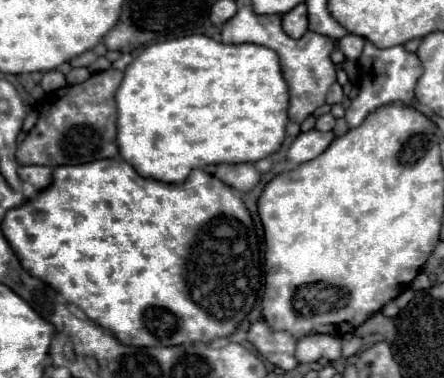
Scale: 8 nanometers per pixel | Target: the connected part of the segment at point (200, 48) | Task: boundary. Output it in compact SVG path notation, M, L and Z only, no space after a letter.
M185 35L155 43L133 59L115 93L117 147L139 175L163 183L183 183L197 167L255 163L275 153L285 139L287 101L289 91L281 77L279 59L267 47L251 43L223 45L205 35Z

